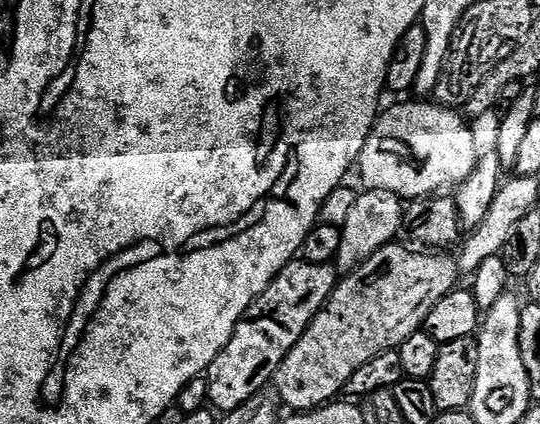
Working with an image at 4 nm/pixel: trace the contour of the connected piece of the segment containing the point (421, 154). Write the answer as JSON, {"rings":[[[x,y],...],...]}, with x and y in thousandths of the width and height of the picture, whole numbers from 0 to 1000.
{"rings":[[[763,236],[711,259],[691,292],[665,382],[678,448],[730,455],[744,469],[817,460],[856,436],[883,392],[885,363],[876,361],[876,314],[861,297],[863,278],[844,255]]]}

